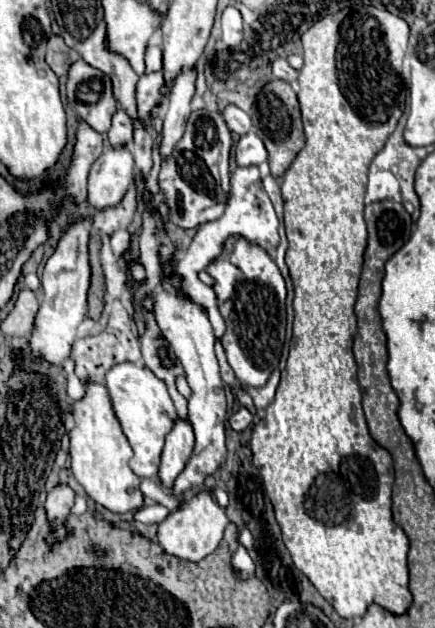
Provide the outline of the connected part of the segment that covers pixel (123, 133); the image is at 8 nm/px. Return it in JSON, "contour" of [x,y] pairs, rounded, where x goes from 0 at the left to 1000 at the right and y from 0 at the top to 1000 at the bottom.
{"contour":[[[278,174],[260,183],[260,199],[255,199],[246,218],[260,234],[264,231],[301,231],[301,189]]]}

